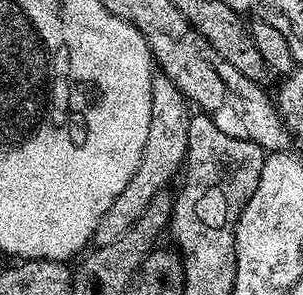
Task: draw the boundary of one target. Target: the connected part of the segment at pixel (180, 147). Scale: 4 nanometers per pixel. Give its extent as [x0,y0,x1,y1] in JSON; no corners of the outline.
[92,74,191,246]

